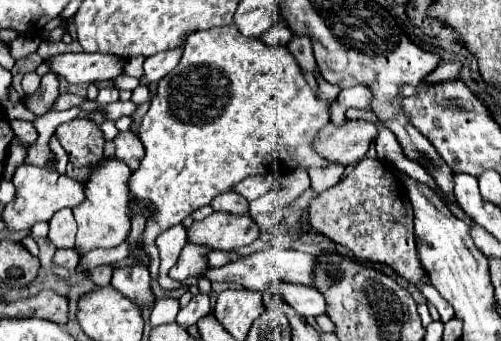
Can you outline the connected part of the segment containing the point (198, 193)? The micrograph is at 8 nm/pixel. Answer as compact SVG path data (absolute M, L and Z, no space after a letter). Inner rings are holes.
M234 25L190 33L180 63L158 83L158 95L144 115L140 141L146 155L138 171L134 171L128 181L130 191L138 197L152 199L156 207L154 217L146 223L146 229L138 239L140 249L150 257L151 278L157 280L160 265L160 253L154 245L156 237L182 223L182 219L198 207L210 205L216 195L230 191L234 183L256 175L256 167L268 165L270 171L280 163L288 169L308 169L312 165L326 167L326 163L318 159L318 153L310 147L314 135L326 123L328 107L316 99L288 47L270 47L260 39L244 37Z

